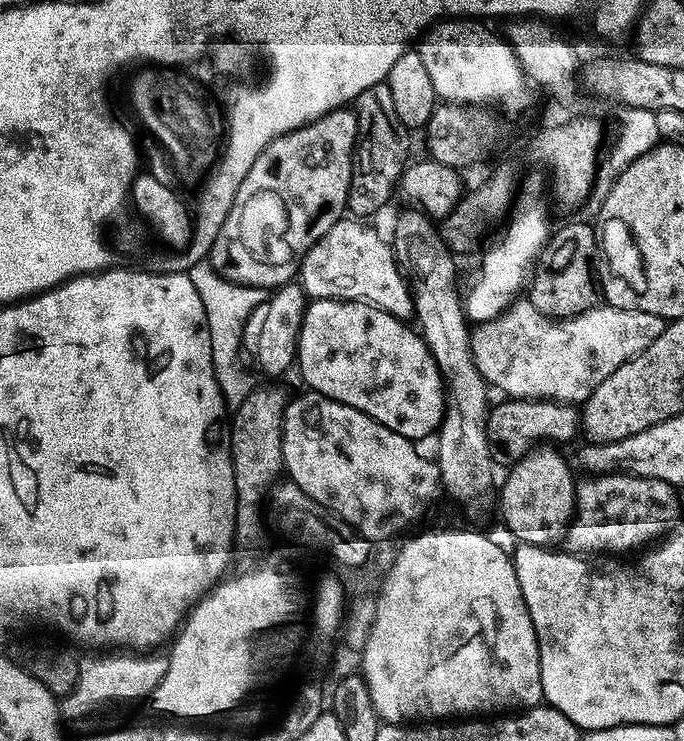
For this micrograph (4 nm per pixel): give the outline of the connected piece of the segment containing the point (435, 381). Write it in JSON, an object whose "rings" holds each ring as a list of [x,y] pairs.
{"rings":[[[312,300],[304,309],[296,347],[296,364],[311,391],[334,402],[349,404],[354,410],[382,422],[382,426],[402,434],[407,440],[421,442],[428,435],[429,439],[444,419],[444,375],[434,362],[424,337],[411,323],[399,320],[375,304],[366,304],[363,300]]]}

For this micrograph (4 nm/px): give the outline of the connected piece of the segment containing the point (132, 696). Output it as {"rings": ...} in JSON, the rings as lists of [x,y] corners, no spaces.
{"rings":[[[112,650],[107,654],[96,654],[93,660],[84,660],[80,665],[80,677],[77,686],[68,696],[63,697],[62,712],[65,717],[72,720],[84,720],[111,704],[128,704],[131,700],[143,701],[152,695],[152,691],[162,682],[162,678],[168,669],[167,659],[160,654],[133,654],[128,650]]]}

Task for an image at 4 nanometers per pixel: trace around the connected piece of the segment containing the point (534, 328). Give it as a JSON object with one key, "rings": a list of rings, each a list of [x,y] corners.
{"rings":[[[516,298],[496,319],[477,323],[471,329],[472,361],[478,366],[478,374],[482,374],[485,384],[495,391],[497,388],[504,392],[500,394],[513,400],[583,402],[604,379],[618,370],[618,366],[646,350],[646,346],[650,346],[650,342],[662,334],[665,323],[664,317],[658,314],[646,314],[646,310],[612,308],[606,302],[595,308],[587,308],[577,316],[556,319],[541,314],[528,299]]]}

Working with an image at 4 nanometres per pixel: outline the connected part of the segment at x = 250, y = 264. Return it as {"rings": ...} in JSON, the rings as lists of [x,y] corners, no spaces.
{"rings":[[[345,106],[333,108],[326,115],[308,121],[291,133],[290,140],[288,136],[277,136],[270,145],[271,151],[286,151],[288,142],[292,140],[296,153],[292,160],[287,160],[284,156],[271,156],[271,151],[266,150],[254,166],[250,166],[244,187],[238,190],[234,206],[230,214],[226,214],[226,222],[222,222],[222,230],[218,230],[218,238],[214,238],[210,253],[212,268],[222,274],[222,278],[235,284],[248,284],[252,288],[275,290],[281,284],[289,283],[299,273],[304,255],[345,215],[357,134],[355,111]]]}

